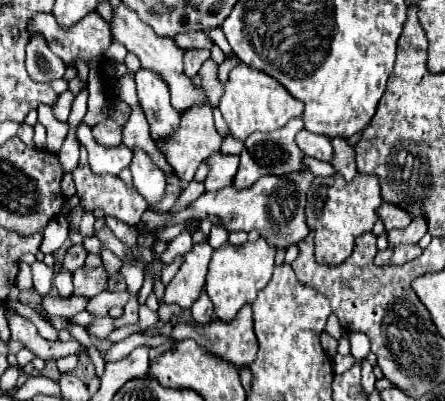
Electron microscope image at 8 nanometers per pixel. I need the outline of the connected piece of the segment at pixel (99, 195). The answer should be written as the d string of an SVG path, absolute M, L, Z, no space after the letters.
M80 148L80 162L78 166L74 168L72 176L74 176L74 182L76 182L76 190L78 190L78 196L80 196L80 206L88 212L92 212L94 208L102 208L108 216L114 216L130 226L136 226L144 214L144 210L148 208L146 200L142 198L142 194L136 190L136 188L128 188L118 176L94 176L88 168L88 162L86 162L86 150Z

